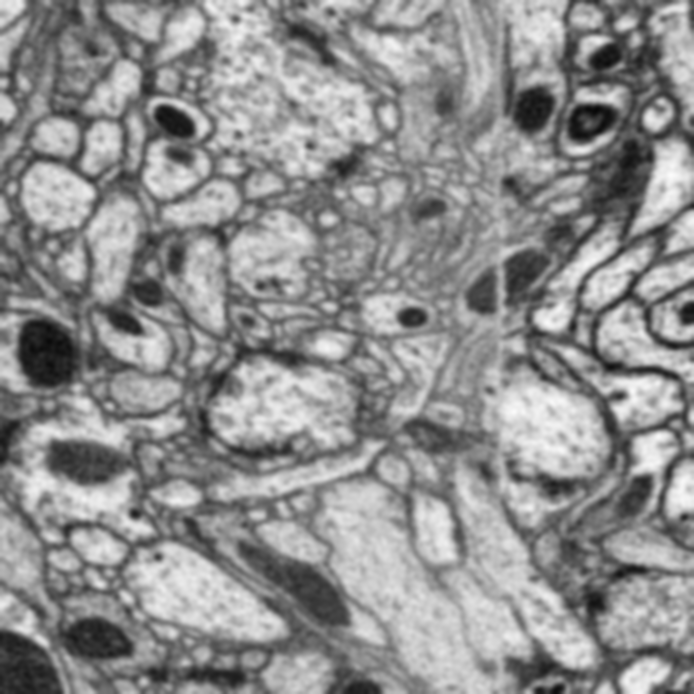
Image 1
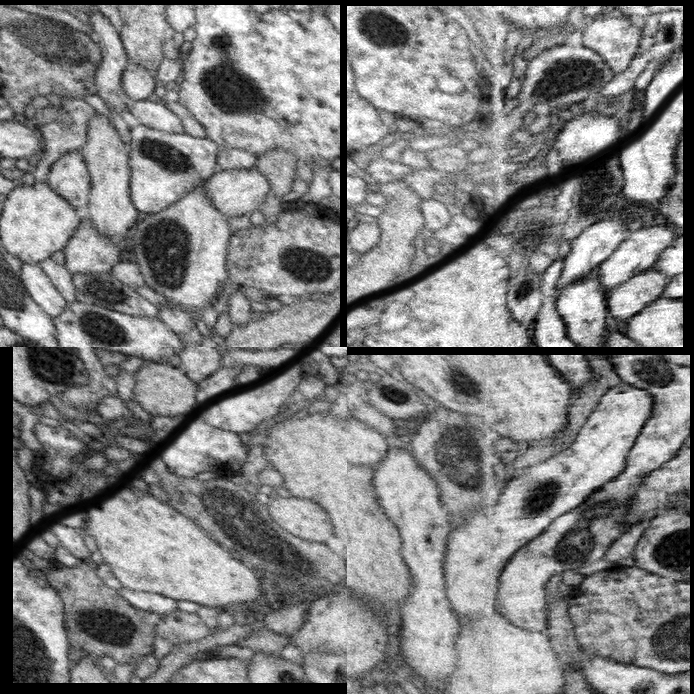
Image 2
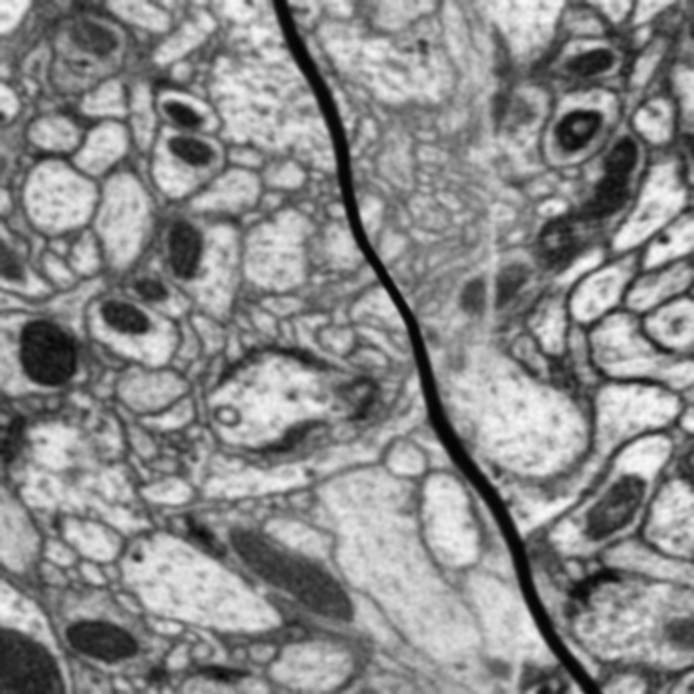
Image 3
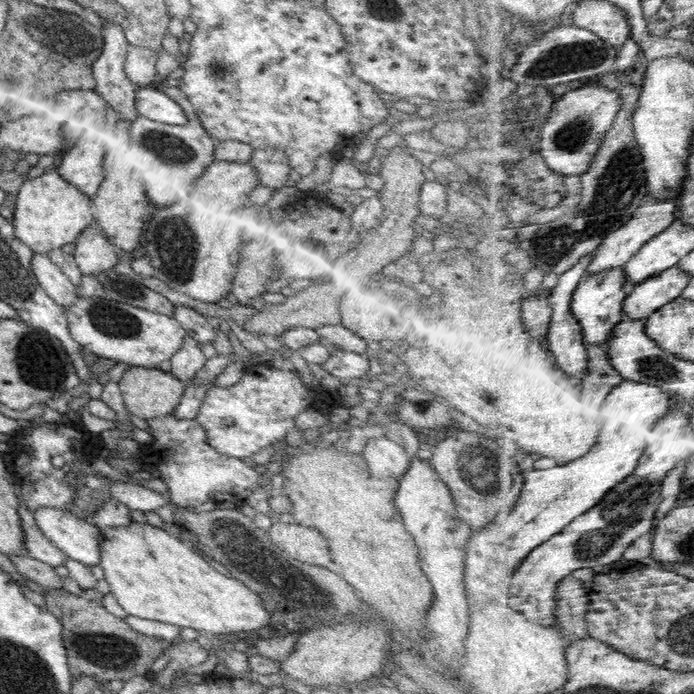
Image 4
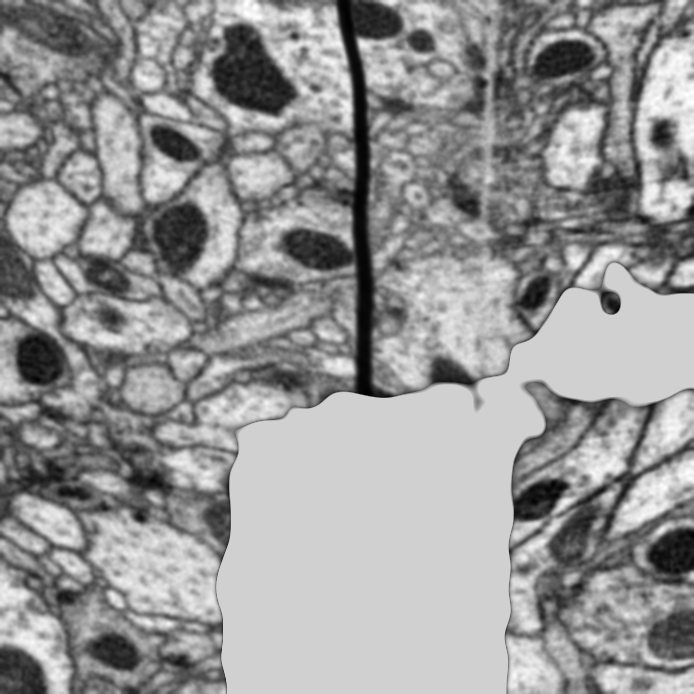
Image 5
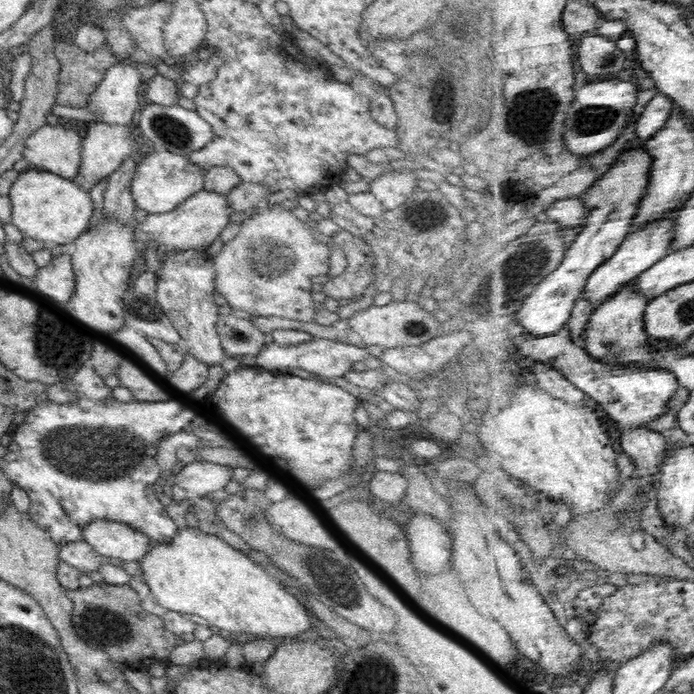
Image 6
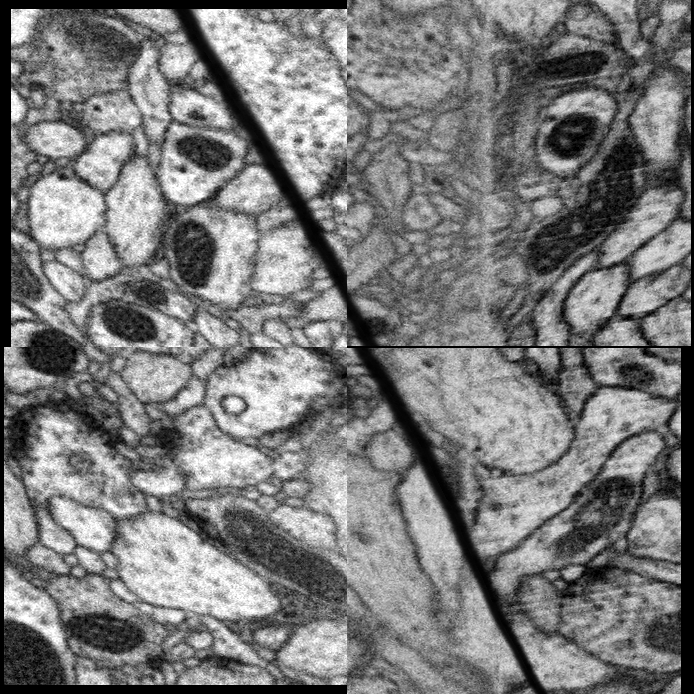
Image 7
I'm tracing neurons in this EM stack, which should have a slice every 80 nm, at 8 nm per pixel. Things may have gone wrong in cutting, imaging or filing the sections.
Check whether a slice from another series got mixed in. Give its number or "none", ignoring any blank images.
none

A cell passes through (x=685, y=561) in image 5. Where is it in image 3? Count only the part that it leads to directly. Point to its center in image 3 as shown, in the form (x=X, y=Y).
(x=673, y=526)

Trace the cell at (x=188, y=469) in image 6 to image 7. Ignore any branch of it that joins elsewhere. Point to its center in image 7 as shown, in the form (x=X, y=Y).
(x=167, y=482)

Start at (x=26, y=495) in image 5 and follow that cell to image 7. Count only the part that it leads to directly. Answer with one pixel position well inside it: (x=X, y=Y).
(x=94, y=529)

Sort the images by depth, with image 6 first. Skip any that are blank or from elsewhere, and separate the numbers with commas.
6, 1, 3, 7, 4, 2, 5

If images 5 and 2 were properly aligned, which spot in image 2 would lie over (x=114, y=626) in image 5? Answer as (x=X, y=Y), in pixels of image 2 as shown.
(x=109, y=603)

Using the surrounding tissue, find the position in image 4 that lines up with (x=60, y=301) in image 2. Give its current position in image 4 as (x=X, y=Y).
(x=69, y=294)

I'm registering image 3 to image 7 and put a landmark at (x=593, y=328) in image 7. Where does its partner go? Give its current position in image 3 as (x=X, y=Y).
(x=595, y=328)

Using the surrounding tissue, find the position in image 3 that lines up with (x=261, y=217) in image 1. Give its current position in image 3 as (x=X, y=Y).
(x=276, y=211)

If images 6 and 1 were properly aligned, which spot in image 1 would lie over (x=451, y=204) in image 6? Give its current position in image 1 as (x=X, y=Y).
(x=455, y=198)

